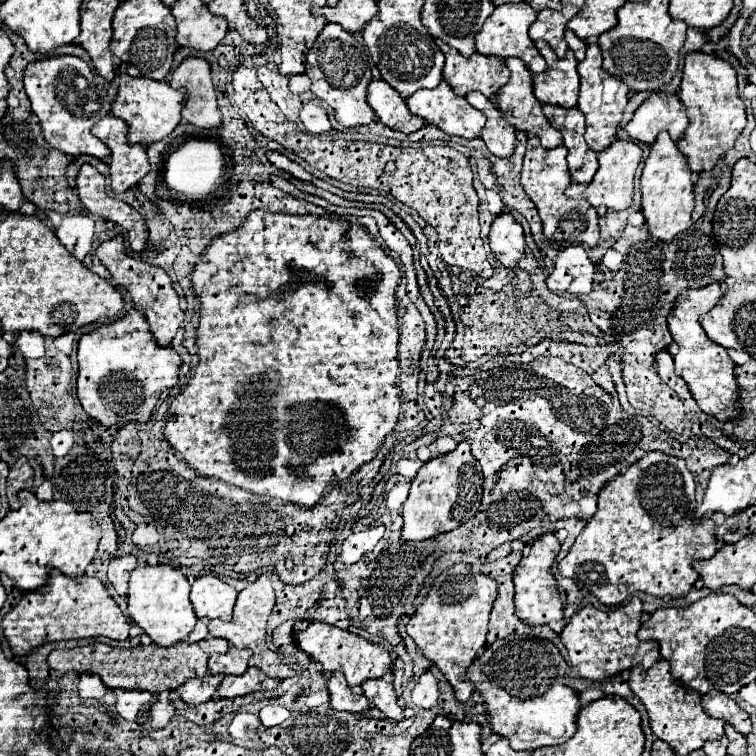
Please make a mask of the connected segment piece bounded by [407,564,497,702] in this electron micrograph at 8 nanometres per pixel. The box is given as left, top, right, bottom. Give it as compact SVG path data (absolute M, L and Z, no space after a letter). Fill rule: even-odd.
M455 564L435 578L429 594L407 622L407 634L413 638L419 650L443 672L459 702L467 702L475 690L465 672L487 640L487 624L495 596L495 580L483 572L473 572L469 564Z

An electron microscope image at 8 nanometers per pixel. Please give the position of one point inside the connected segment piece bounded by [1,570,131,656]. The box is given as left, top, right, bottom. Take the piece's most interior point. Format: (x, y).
(67, 608)

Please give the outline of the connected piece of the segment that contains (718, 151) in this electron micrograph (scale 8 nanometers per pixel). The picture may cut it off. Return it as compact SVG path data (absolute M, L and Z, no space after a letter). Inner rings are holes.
M689 52L683 66L683 82L679 88L681 102L689 118L689 126L683 138L677 142L681 154L687 158L693 172L711 170L729 148L733 148L737 136L747 124L745 106L737 94L737 72L735 68L715 56L705 52Z

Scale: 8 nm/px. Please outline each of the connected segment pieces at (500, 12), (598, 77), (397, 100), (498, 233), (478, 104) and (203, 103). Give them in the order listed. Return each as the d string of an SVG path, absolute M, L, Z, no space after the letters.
M521 2L521 4L503 4L503 6L495 8L493 14L483 24L483 30L475 38L477 52L485 54L485 56L493 54L493 56L499 56L499 58L515 56L515 58L521 58L527 64L527 68L529 68L531 74L543 72L547 68L545 60L543 60L543 56L539 54L539 50L535 48L533 40L527 34L529 26L535 22L535 18L537 18L537 12L527 2Z
M591 42L587 46L587 56L583 62L579 62L579 76L581 76L581 88L579 88L579 110L585 114L585 140L593 152L603 152L613 140L617 132L617 124L621 120L621 114L625 110L625 104L629 100L629 90L619 78L613 78L603 68L603 56L597 42Z
M373 80L371 86L367 88L367 102L373 108L373 112L377 114L377 118L399 132L411 134L423 128L423 118L411 114L407 110L405 100L399 96L399 92L391 86L387 86L387 82L383 80Z
M507 212L495 216L489 232L489 244L495 258L505 268L513 268L515 262L525 254L525 238L521 224L515 222L515 218Z
M479 92L467 94L467 100L473 108L481 110L487 116L487 124L481 132L483 142L487 144L489 152L497 158L507 158L515 150L515 128L499 114L497 106Z
M185 58L171 74L173 88L185 88L187 100L183 104L183 118L199 128L217 128L221 112L217 108L215 88L211 84L211 66L203 58Z

